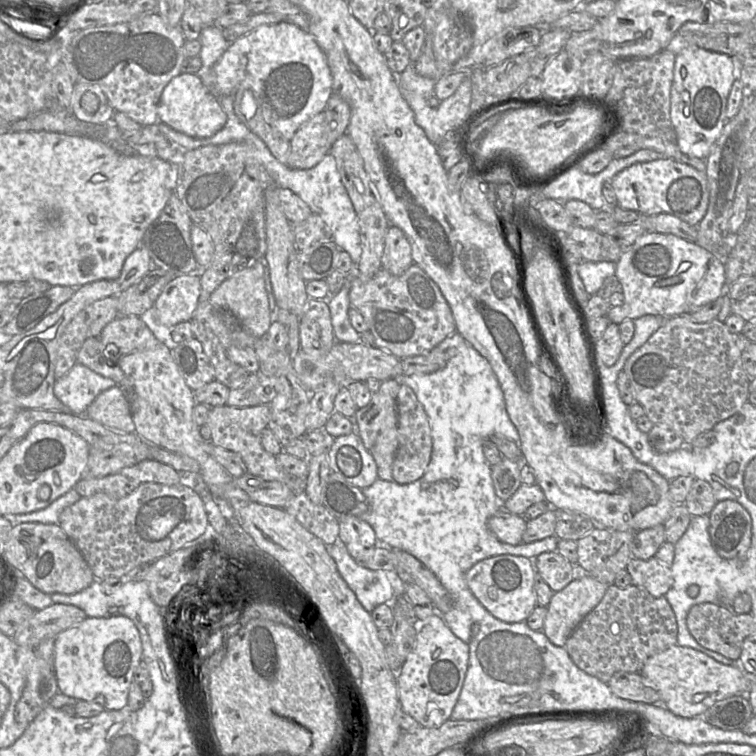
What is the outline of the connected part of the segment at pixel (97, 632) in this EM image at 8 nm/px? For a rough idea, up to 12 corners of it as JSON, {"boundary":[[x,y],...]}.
{"boundary":[[126,616],[86,617],[54,640],[58,692],[127,706],[142,660]]}

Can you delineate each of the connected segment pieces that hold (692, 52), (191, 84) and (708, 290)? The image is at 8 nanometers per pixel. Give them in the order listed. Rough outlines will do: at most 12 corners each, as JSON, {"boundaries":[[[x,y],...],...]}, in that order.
{"boundaries":[[[727,54],[676,55],[670,118],[679,149],[706,159],[738,71]],[[180,73],[161,94],[158,121],[194,138],[227,120],[197,73]],[[672,234],[616,263],[619,325],[689,315],[726,291],[724,261]]]}

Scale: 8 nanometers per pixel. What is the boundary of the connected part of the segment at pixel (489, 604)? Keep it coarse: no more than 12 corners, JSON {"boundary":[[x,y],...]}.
{"boundary":[[505,554],[466,572],[478,602],[500,621],[537,606],[532,560]]}

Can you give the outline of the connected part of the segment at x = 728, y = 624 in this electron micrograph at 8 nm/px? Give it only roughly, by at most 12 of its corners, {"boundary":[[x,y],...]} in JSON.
{"boundary":[[701,603],[686,623],[701,646],[738,661],[746,637],[730,607]]}

